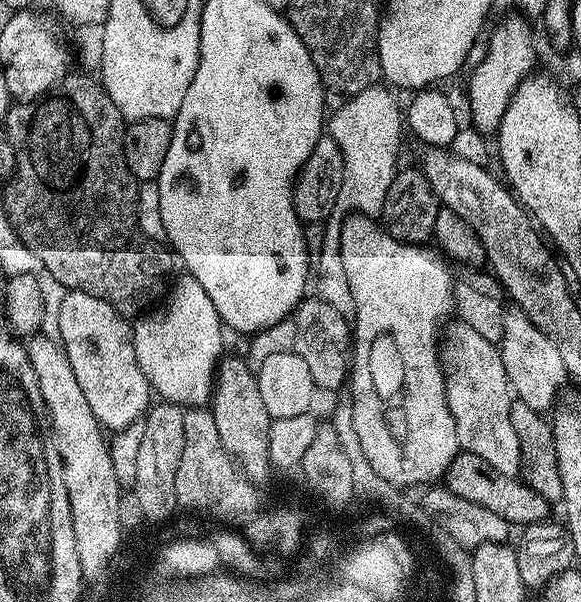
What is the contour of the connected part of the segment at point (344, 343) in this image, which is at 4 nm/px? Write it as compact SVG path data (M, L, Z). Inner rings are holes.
M306 297L298 304L292 321L296 325L296 345L293 351L300 357L304 357L304 362L308 364L308 369L312 373L315 388L322 392L334 391L341 383L343 386L347 382L352 362L352 327L347 316L341 311L332 309L332 305L328 305L328 301L317 297Z

